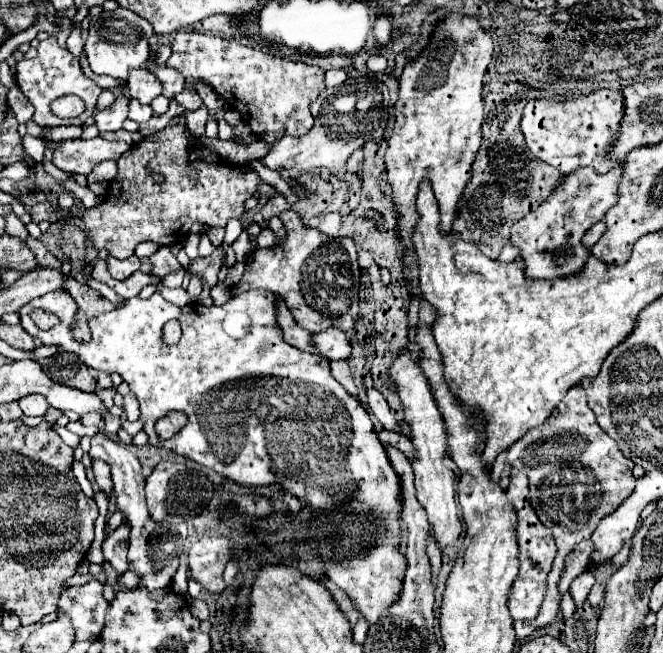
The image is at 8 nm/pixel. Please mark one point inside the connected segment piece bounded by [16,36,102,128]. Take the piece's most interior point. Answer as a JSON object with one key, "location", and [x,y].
{"location":[53,72]}

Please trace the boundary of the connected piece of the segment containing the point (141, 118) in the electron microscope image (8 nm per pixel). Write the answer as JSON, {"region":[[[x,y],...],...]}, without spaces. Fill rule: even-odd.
{"region":[[[136,98],[130,100],[130,112],[128,112],[128,118],[130,118],[130,120],[136,120],[138,124],[142,124],[142,122],[150,120],[152,114],[154,114],[154,112],[152,112],[152,106],[140,104]]]}

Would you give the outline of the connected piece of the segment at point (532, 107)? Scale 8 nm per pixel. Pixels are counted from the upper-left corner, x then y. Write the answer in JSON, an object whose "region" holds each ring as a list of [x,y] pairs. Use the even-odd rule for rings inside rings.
{"region":[[[596,90],[586,96],[576,96],[572,100],[556,102],[546,98],[534,98],[524,106],[524,118],[520,128],[526,136],[526,146],[532,150],[536,158],[554,166],[562,174],[570,174],[582,166],[592,166],[598,174],[606,174],[618,166],[618,162],[610,156],[610,148],[620,134],[620,122],[624,118],[624,96],[620,90]]]}

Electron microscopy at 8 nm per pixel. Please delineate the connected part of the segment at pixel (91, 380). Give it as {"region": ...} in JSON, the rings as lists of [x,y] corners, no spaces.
{"region":[[[62,352],[58,356],[42,360],[40,366],[58,384],[66,384],[82,392],[92,392],[96,388],[94,374],[88,372],[88,366],[84,366],[84,362],[76,354]]]}

